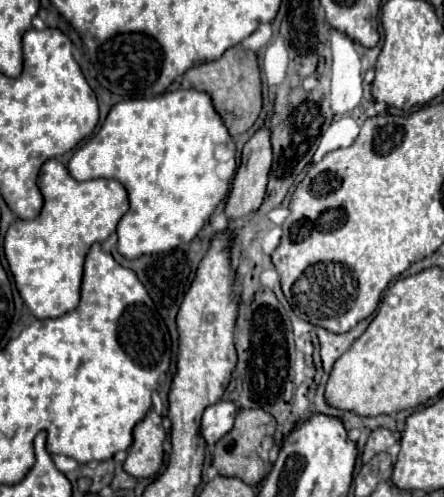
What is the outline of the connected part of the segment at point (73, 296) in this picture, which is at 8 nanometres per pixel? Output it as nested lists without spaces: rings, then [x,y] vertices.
[[[48,159],[38,179],[44,197],[42,211],[32,221],[16,219],[4,235],[4,255],[14,275],[16,289],[36,319],[60,317],[80,301],[84,257],[92,243],[108,239],[120,217],[128,211],[128,193],[120,181],[76,181],[66,167]]]

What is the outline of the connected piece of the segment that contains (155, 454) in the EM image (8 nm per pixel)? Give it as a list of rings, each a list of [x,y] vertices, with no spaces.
[[[150,409],[146,417],[134,427],[132,437],[134,443],[128,449],[124,469],[136,479],[154,477],[162,465],[164,455],[162,445],[166,439],[166,431],[162,427],[162,417],[154,409]]]

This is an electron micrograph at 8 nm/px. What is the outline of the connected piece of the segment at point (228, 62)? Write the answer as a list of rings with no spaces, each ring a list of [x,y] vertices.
[[[236,45],[236,47],[230,47],[220,59],[192,67],[182,75],[184,89],[204,91],[212,97],[214,109],[224,121],[232,137],[246,133],[254,125],[262,109],[262,83],[260,83],[260,71],[256,61],[258,59],[254,51],[244,51],[242,45]]]

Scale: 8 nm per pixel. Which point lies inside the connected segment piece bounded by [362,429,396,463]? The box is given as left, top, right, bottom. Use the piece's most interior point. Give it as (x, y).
(380, 440)

